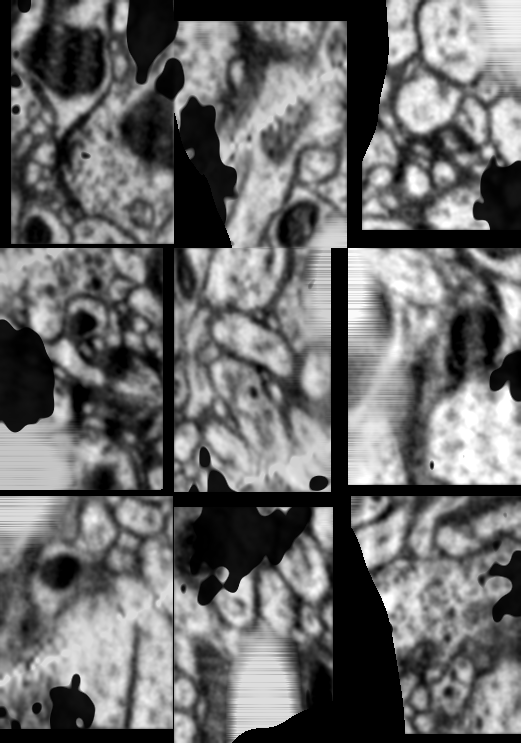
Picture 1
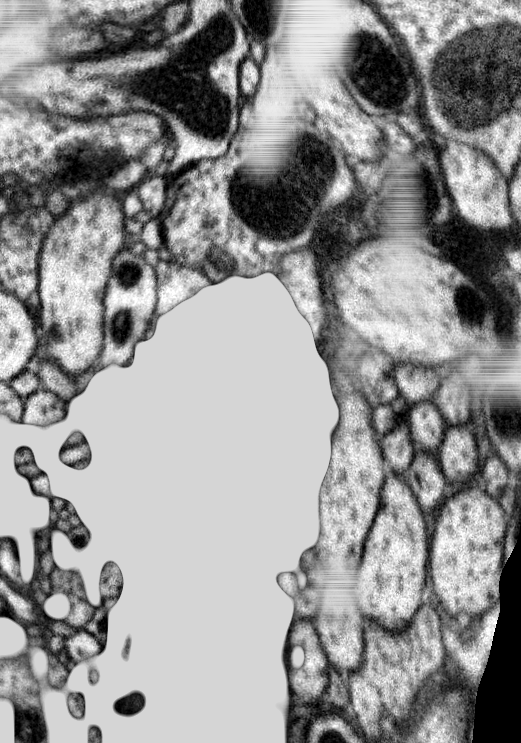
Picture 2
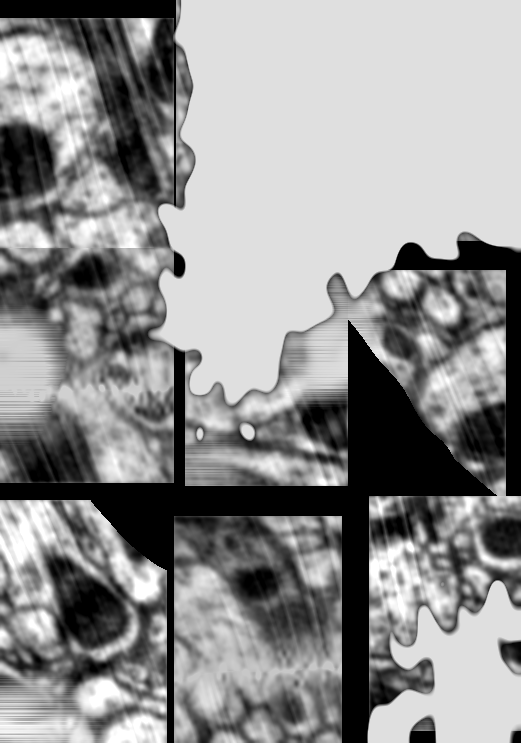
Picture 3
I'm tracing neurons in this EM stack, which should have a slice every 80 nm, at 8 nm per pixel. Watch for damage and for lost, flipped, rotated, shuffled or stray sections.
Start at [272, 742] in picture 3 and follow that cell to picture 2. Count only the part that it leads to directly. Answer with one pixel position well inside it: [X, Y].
[427, 425]

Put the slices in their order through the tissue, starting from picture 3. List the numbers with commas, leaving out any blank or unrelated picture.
3, 1, 2

